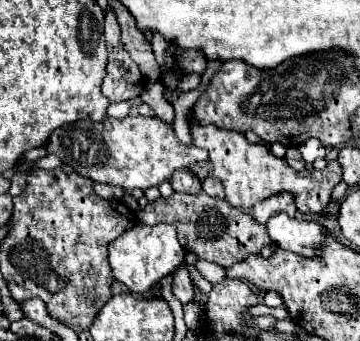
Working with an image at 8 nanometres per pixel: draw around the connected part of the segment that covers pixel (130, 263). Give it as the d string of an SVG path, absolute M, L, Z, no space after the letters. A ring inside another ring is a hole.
M134 223L134 227L124 231L108 245L108 253L114 279L122 281L130 289L130 293L144 293L154 287L162 277L172 273L184 261L186 251L178 243L176 229L172 225L158 223L150 227L144 223Z

